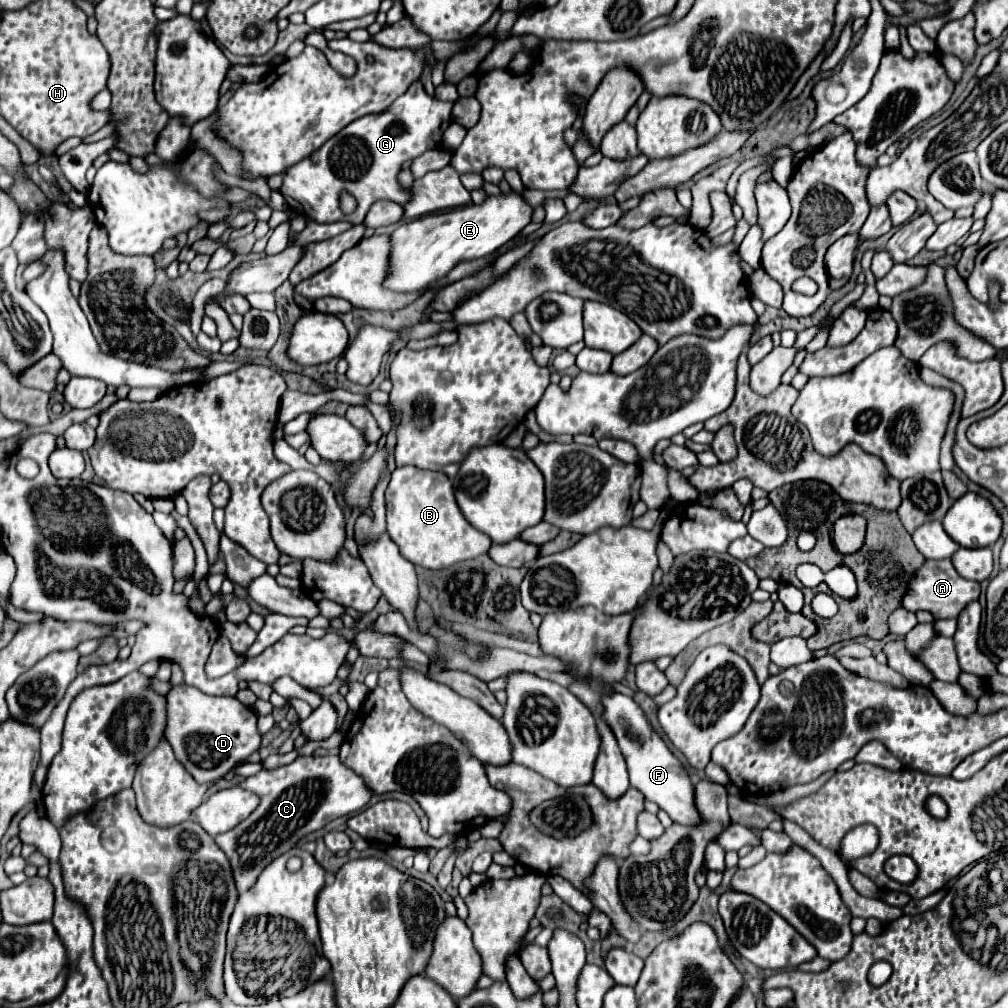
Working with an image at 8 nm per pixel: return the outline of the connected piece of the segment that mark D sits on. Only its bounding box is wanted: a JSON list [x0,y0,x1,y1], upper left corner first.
[165,683,261,783]

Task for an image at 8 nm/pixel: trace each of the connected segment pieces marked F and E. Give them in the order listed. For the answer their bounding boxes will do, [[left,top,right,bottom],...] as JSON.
[[601,691,703,827],[387,191,533,291]]

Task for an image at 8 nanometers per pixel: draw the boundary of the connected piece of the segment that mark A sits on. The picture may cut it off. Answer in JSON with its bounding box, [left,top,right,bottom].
[901,559,979,619]

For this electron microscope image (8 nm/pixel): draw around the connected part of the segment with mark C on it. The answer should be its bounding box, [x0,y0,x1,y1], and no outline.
[215,755,373,893]

